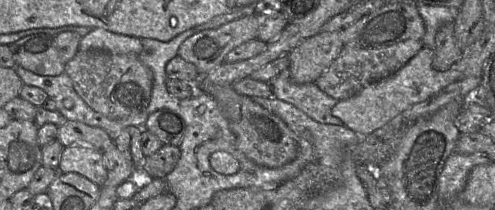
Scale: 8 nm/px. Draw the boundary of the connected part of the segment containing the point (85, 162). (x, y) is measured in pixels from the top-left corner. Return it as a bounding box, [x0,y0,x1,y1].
[58,145,107,187]

